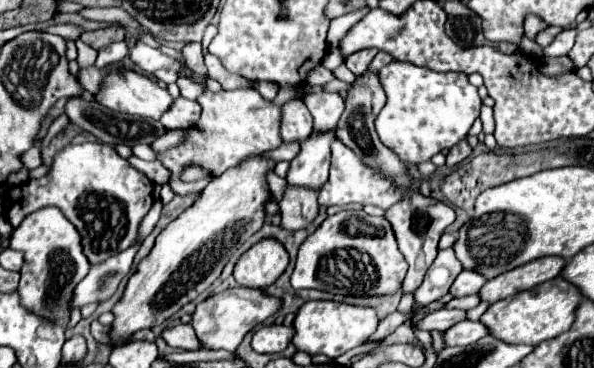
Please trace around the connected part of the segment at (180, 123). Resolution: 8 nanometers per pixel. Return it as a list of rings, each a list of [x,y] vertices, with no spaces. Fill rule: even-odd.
[[[178,97],[174,105],[160,117],[160,123],[166,129],[188,129],[190,125],[198,123],[198,117],[202,113],[202,107],[198,101],[188,101],[184,97]]]

